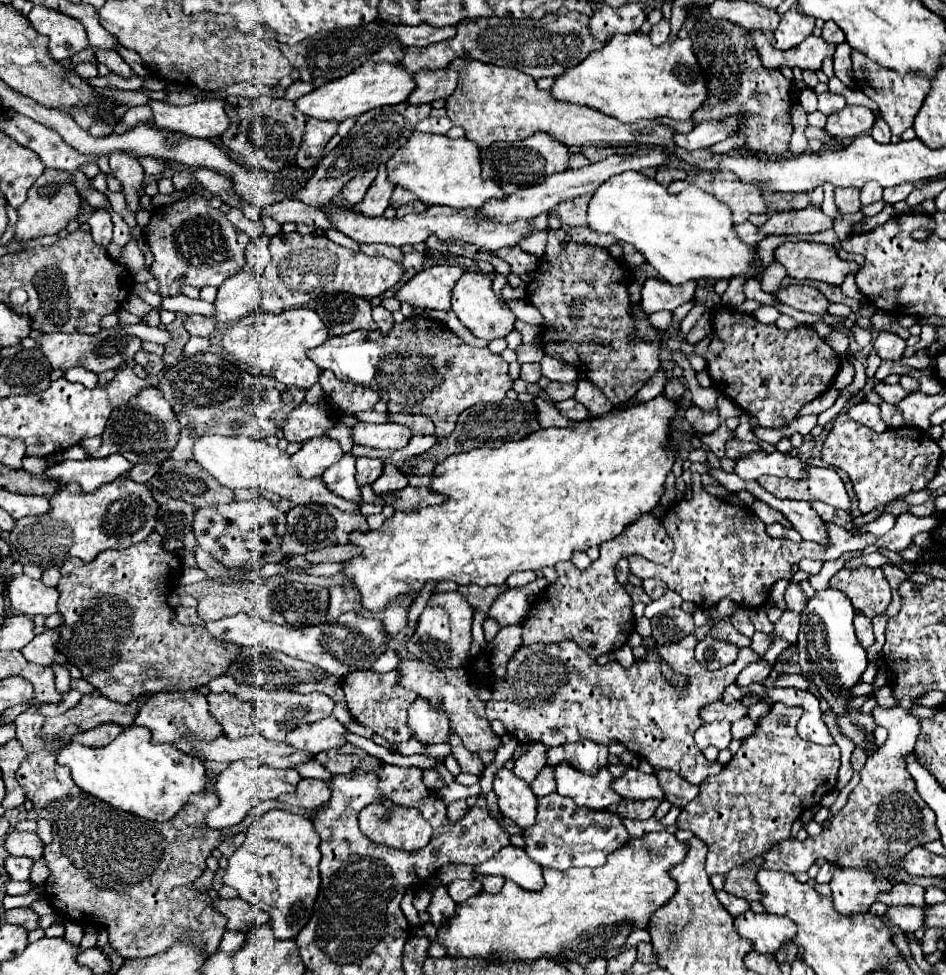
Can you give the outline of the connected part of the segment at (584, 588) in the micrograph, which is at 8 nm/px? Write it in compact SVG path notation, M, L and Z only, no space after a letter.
M646 513L626 525L618 537L602 543L600 556L586 571L578 571L574 563L556 563L554 569L558 571L558 579L534 599L524 621L522 643L560 643L570 639L576 641L592 659L616 651L626 643L630 631L634 629L632 597L616 581L614 573L618 559L637 554L654 563L666 563L671 559L672 551L674 545L660 525L660 519Z

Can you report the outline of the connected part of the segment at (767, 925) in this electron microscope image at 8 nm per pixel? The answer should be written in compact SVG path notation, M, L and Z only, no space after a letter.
M746 911L734 919L734 927L738 935L752 941L758 953L774 953L782 943L794 937L794 923L766 911Z

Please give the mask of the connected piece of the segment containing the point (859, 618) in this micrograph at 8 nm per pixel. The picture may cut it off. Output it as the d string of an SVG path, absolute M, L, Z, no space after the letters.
M856 613L856 617L854 617L854 627L856 627L856 635L858 635L858 639L860 639L860 645L862 645L864 649L868 649L868 647L874 643L874 633L872 633L872 623L870 623L870 619L868 619L866 615L862 615L862 613Z

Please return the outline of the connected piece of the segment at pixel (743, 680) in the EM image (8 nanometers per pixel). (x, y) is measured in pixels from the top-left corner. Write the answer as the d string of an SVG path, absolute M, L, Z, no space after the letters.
M762 659L758 663L750 663L746 669L742 669L742 673L736 679L736 685L746 687L750 683L764 683L764 679L770 675L770 665Z

